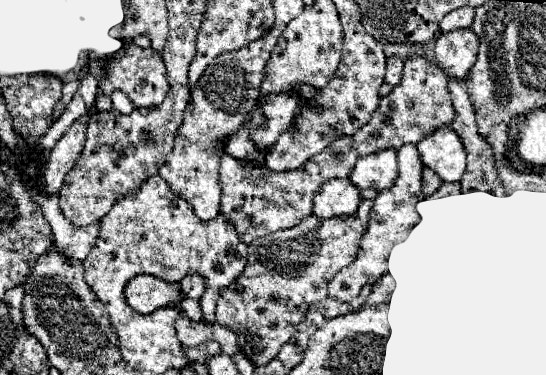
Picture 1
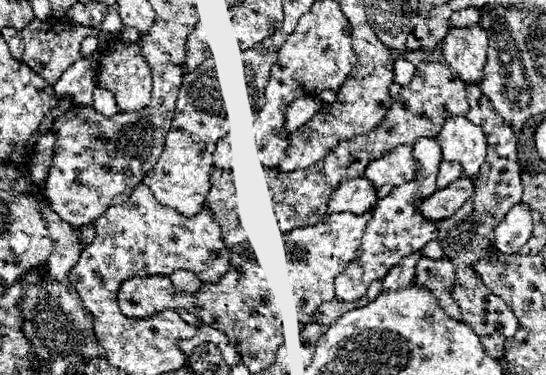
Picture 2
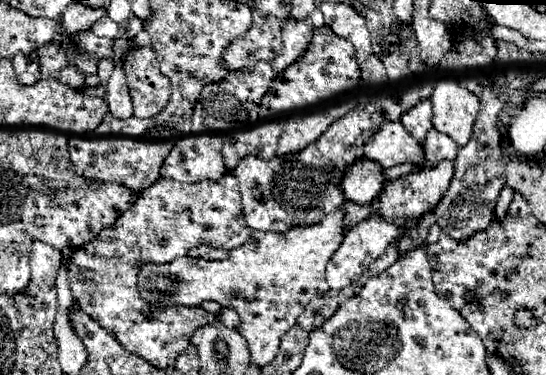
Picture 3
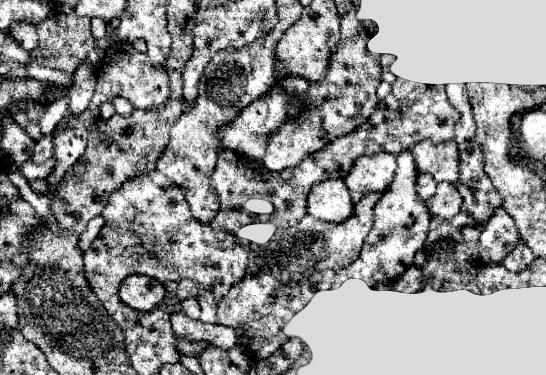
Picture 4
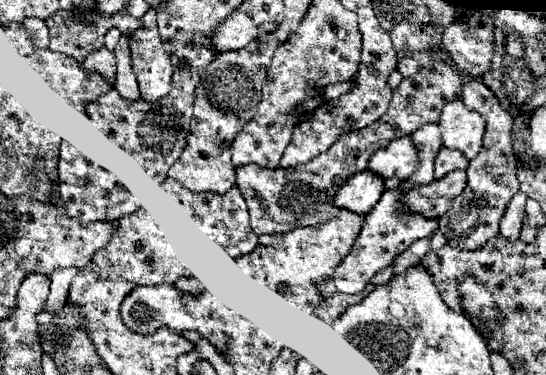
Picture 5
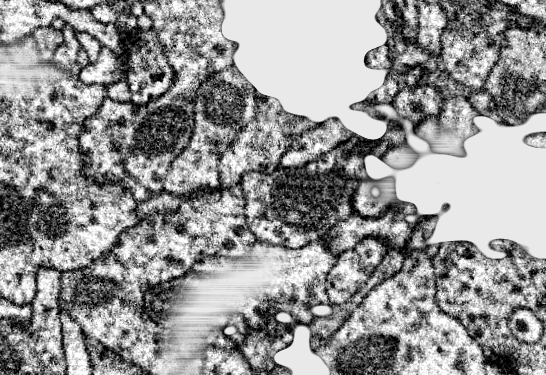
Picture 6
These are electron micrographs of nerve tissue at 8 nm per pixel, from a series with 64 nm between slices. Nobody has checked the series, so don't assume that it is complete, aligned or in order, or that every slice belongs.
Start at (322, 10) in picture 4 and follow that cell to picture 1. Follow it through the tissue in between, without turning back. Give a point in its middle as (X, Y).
(310, 50)

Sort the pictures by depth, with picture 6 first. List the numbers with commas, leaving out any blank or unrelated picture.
6, 3, 5, 2, 1, 4

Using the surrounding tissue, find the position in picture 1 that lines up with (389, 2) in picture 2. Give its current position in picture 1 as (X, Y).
(384, 3)

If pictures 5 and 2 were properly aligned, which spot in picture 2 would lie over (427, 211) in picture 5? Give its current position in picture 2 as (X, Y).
(428, 218)

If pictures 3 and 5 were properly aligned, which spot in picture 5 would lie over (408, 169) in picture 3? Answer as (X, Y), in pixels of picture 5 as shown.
(418, 179)

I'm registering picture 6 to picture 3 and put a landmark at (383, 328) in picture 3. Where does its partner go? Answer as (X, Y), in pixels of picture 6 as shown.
(384, 341)

